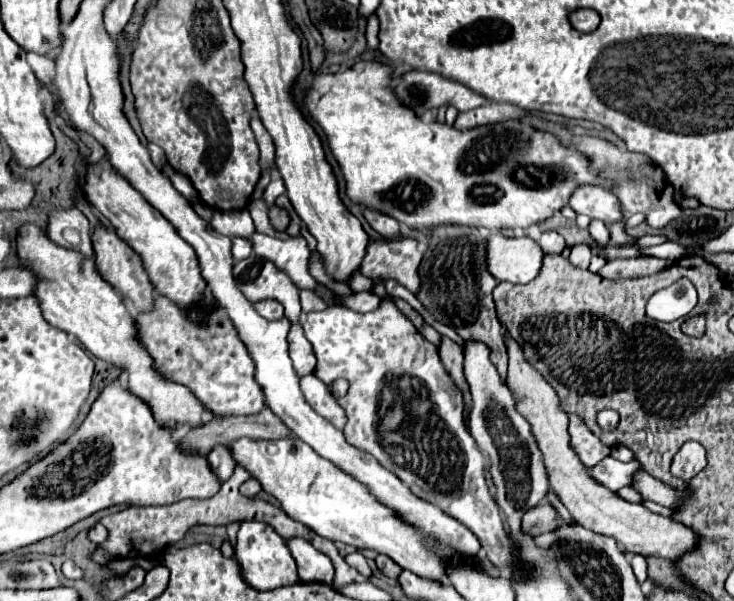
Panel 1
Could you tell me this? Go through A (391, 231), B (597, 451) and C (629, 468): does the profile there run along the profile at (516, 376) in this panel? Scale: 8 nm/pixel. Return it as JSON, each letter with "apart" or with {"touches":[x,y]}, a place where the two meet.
{"A":"apart","B":{"touches":[572,446]},"C":{"touches":[600,482]}}

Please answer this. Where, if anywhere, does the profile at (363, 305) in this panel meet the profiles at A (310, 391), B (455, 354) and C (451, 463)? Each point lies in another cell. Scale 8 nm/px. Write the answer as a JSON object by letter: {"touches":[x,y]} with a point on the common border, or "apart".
{"A":"apart","B":"apart","C":{"touches":[360,311]}}

